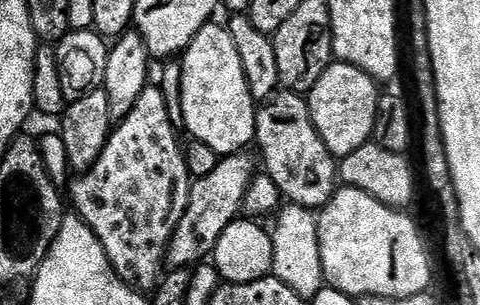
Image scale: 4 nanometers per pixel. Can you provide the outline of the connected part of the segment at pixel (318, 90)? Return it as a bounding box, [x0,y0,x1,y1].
[308,60,380,159]

